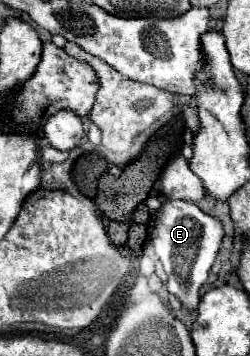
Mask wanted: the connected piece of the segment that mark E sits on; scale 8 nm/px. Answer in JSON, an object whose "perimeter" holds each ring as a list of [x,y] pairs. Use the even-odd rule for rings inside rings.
{"perimeter":[[[170,200],[160,206],[152,226],[152,246],[168,274],[168,292],[182,302],[186,314],[196,314],[200,288],[208,280],[208,272],[220,250],[224,230],[222,224],[204,214],[196,204],[186,200]]]}

